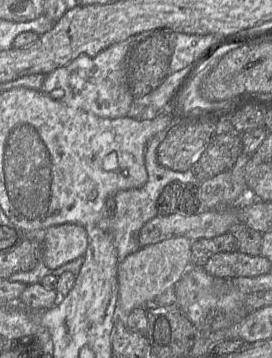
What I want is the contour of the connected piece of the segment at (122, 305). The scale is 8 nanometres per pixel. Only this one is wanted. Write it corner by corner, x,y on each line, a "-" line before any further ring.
175,237
141,247
128,255
118,265
117,318
121,318
127,323
129,313
135,308
143,307
148,310
151,307
157,307
156,304
151,303
153,299
173,287
190,267
191,249
192,240
186,237

